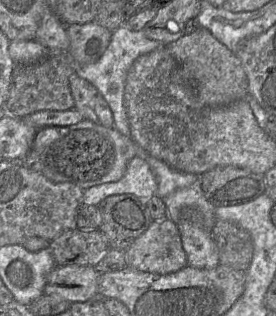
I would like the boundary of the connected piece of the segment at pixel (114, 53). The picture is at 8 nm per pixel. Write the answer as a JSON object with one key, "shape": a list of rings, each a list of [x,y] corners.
{"shape":[[[123,24],[113,31],[110,43],[100,59],[94,63],[82,66],[75,72],[79,77],[90,82],[98,89],[112,111],[114,127],[123,136],[131,140],[131,131],[124,102],[127,74],[133,62],[139,56],[154,51],[161,46],[163,45],[161,45],[159,41],[149,39],[143,30],[133,31]]]}

